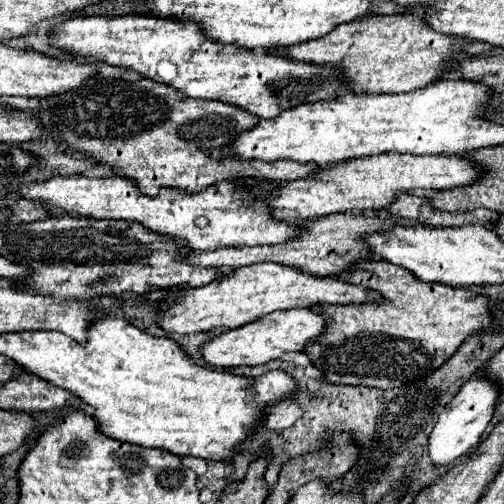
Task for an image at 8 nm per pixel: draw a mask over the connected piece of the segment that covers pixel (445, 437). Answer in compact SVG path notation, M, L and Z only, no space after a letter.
M473 374L467 380L467 384L463 384L463 388L451 400L451 404L447 404L447 408L439 414L439 420L429 436L429 458L433 460L435 466L451 464L453 460L461 458L463 454L467 454L471 448L479 444L481 432L485 430L485 426L493 416L493 406L497 402L497 396L499 396L499 388L493 382L479 378L477 374Z

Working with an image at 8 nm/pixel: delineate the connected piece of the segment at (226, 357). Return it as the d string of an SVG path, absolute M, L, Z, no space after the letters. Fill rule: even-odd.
M297 308L287 312L273 312L243 328L235 328L215 336L215 340L203 346L203 358L213 366L257 366L281 358L287 352L303 352L307 344L317 340L327 328L327 318L317 310Z

